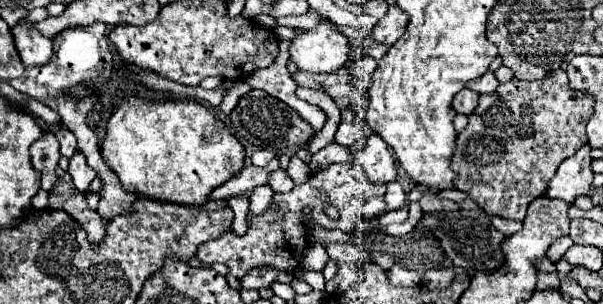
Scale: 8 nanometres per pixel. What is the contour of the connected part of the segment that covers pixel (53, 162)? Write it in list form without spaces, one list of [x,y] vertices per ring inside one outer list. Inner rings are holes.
[[[45,133],[39,141],[31,147],[31,163],[41,173],[41,189],[51,191],[57,179],[57,161],[59,161],[59,143],[55,141],[53,133]]]

